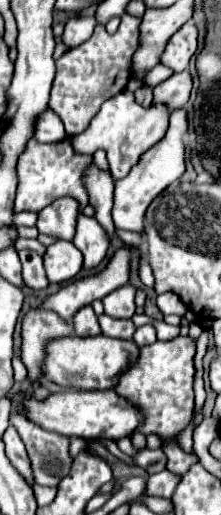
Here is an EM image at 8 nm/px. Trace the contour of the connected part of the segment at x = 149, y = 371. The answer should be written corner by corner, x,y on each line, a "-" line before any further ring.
176,336
174,340
168,342
154,342
150,346
144,346
140,350
140,364
132,366
132,370
128,370
128,374
124,374
124,378
120,378
120,386
116,386
116,392
124,398
128,398
132,404
142,406
144,410
144,426
142,426
142,434
150,434
156,432
158,436
164,438
164,452
168,454
168,462
170,462
170,454
174,454
172,450
180,448
174,442
174,436
190,422
192,418
192,410
194,410
194,392
192,392
192,378
194,378
194,354
196,354
196,340
190,336

